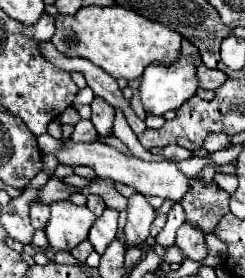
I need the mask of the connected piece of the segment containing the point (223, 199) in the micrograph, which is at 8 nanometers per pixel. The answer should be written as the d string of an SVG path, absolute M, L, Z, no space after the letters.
M202 178L190 181L189 190L180 203L185 211L185 223L203 235L215 233L219 219L229 213L229 193L213 181L203 183Z

